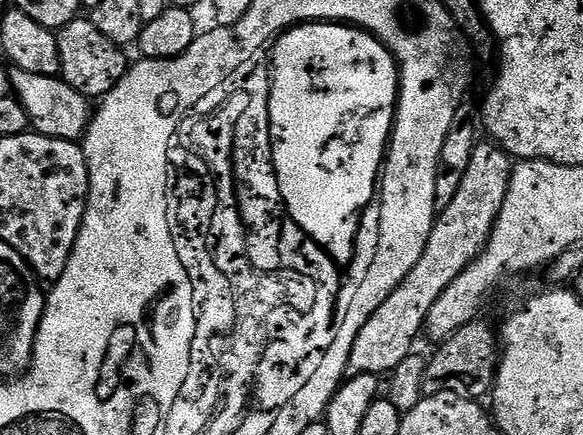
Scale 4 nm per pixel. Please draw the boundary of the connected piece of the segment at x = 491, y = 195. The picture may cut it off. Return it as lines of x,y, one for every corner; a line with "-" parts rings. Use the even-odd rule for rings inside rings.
480,141
473,148
473,156
469,156
469,168
457,184
457,193
449,204
436,213
435,223
429,232
429,240
425,244
425,252
421,252
421,260
413,264
409,276
397,284
397,288
360,325
357,336
353,340
353,348
349,352
347,374
390,375
392,370
405,360
415,349
415,337
424,333
429,308
437,302
437,296
445,290
479,255
491,235
491,229
505,200
505,192
509,188
513,159
503,151
498,142

